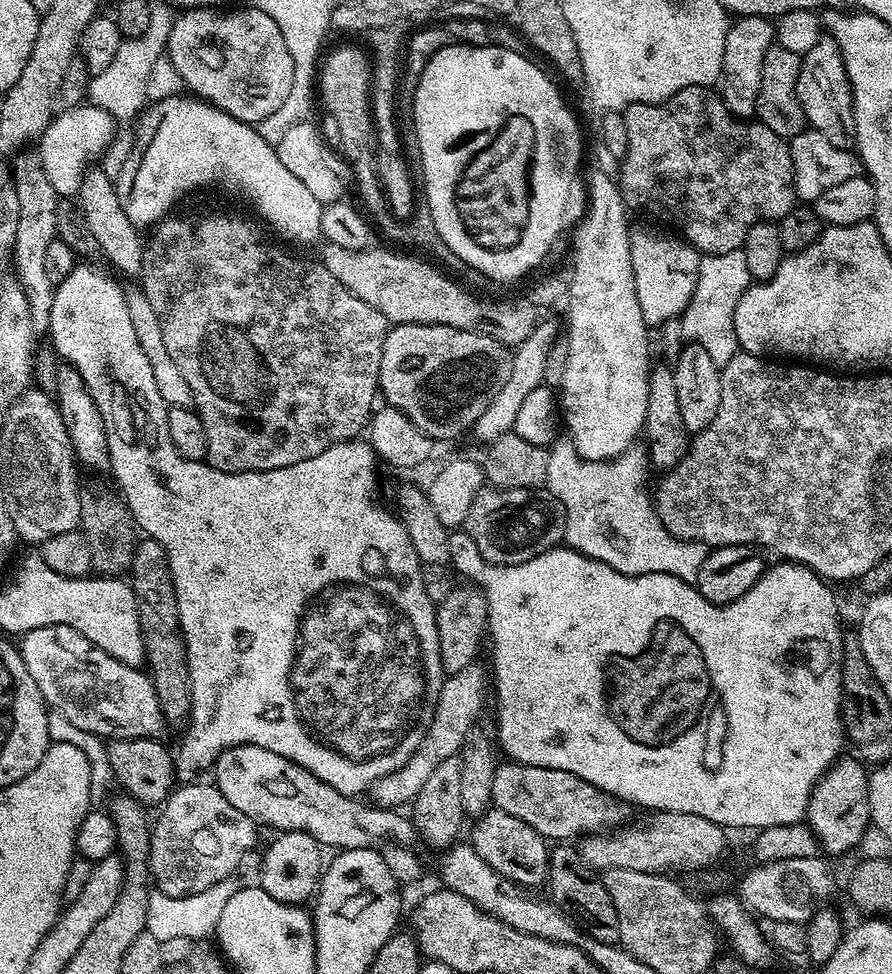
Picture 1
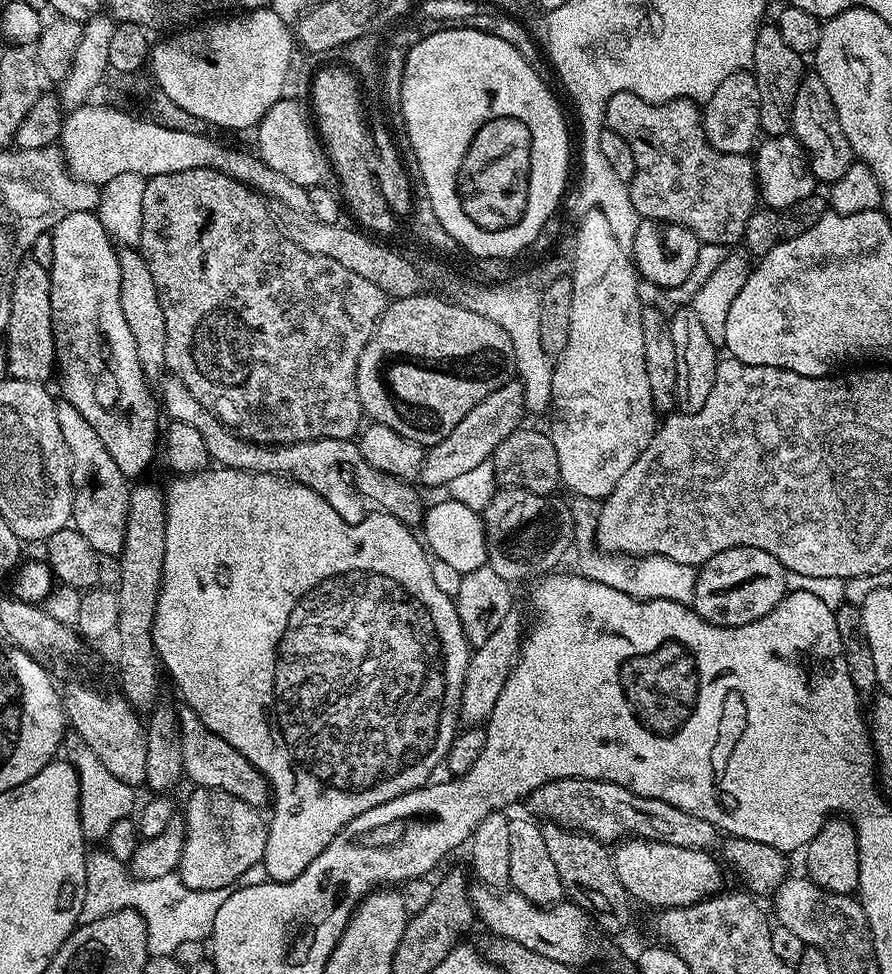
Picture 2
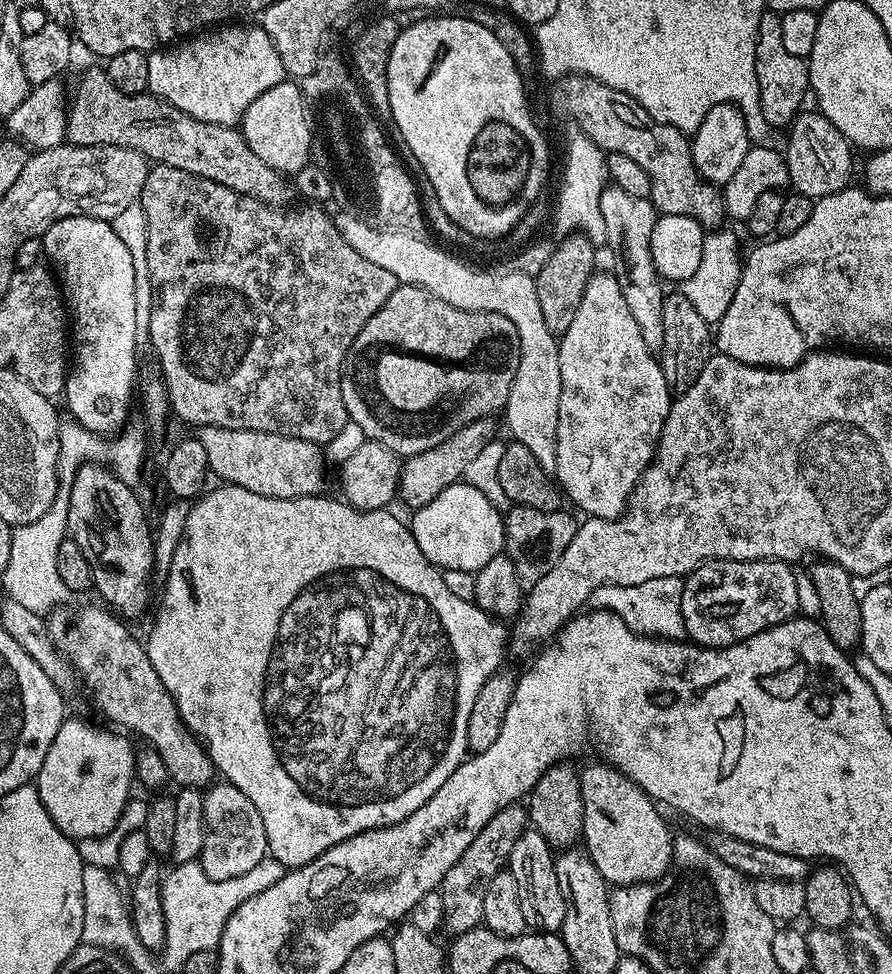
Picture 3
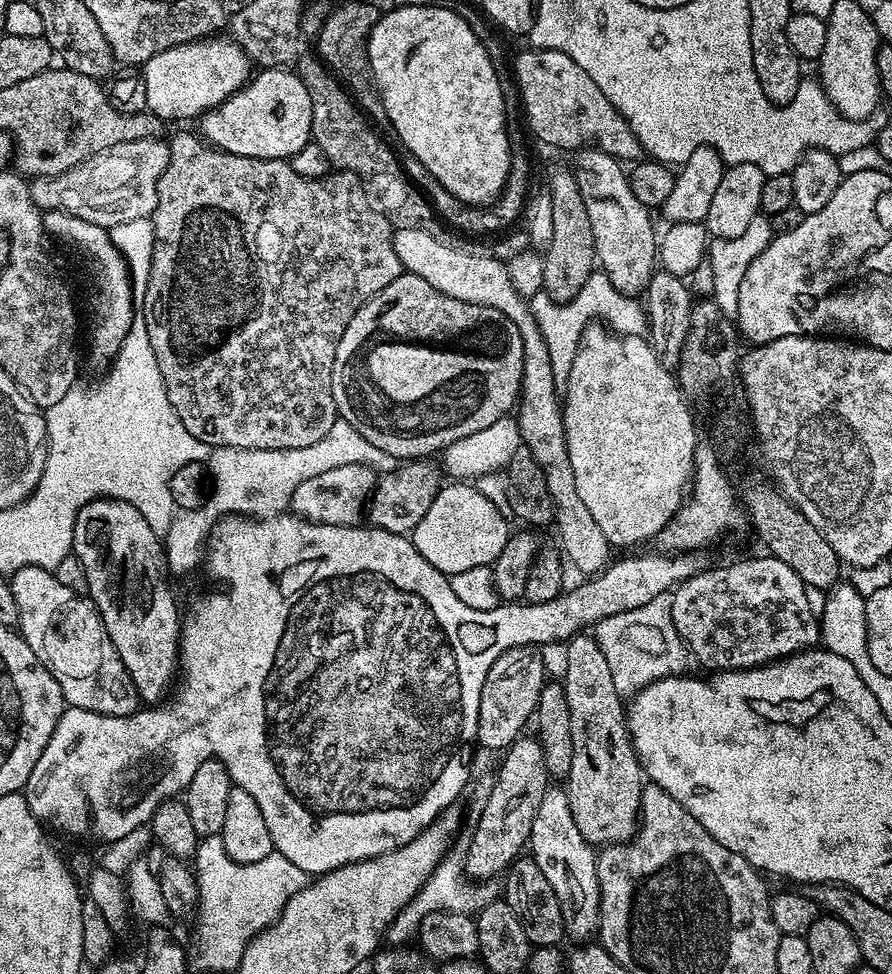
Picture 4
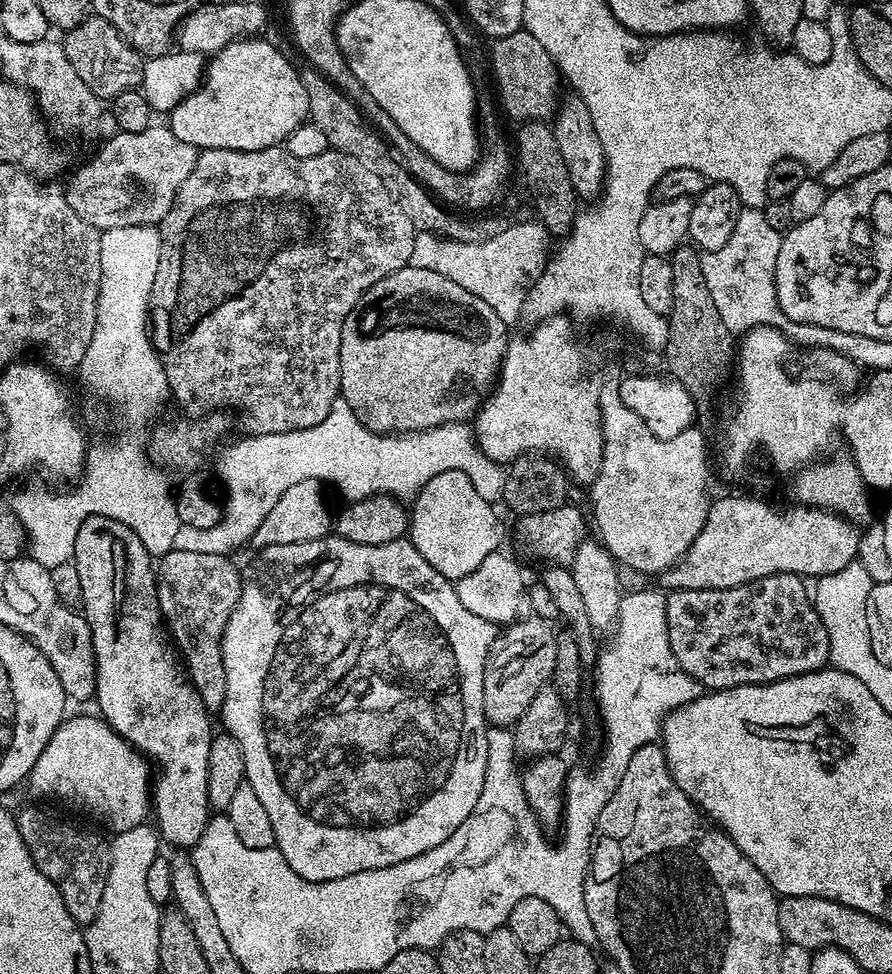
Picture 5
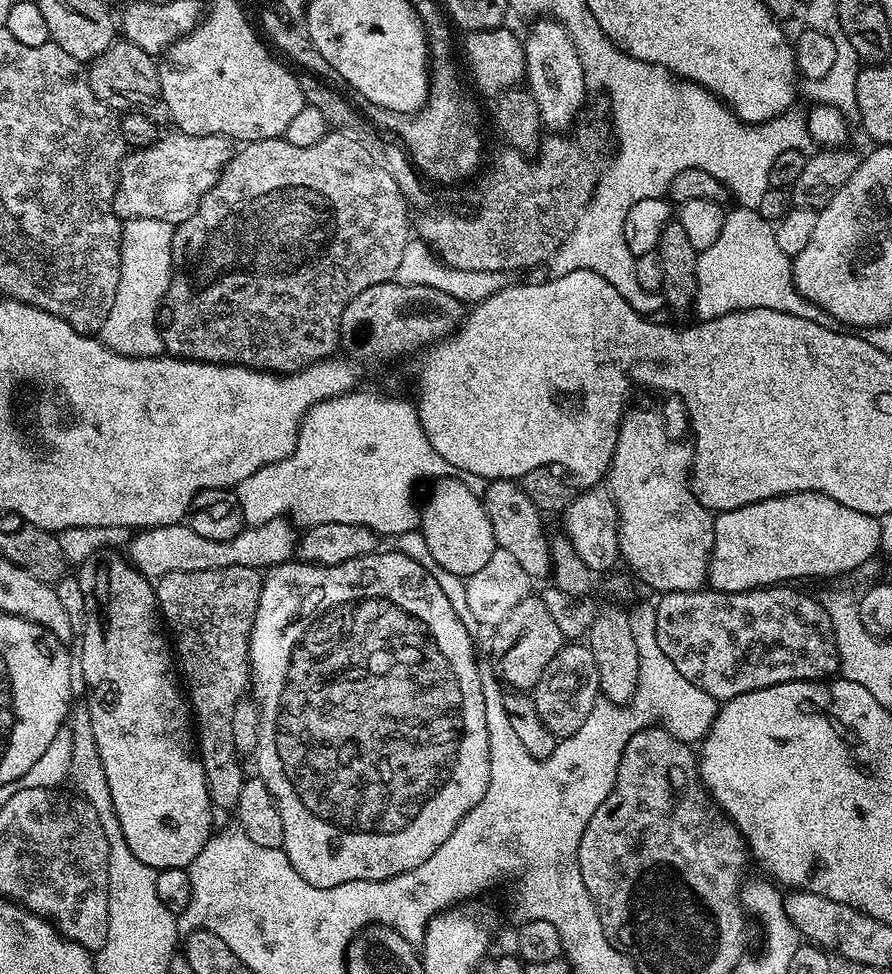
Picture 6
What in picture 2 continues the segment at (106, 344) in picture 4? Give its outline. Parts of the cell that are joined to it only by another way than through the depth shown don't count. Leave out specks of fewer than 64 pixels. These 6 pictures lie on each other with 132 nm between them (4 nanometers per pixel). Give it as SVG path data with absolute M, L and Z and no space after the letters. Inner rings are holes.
M96 212L66 214L51 231L54 242L54 262L50 269L52 289L52 329L56 335L56 363L58 380L63 399L68 400L98 430L98 438L110 450L110 458L118 462L118 470L129 478L140 476L148 468L148 463L158 456L158 428L156 432L156 410L158 400L148 387L150 381L145 376L138 360L138 350L134 348L134 338L126 318L122 318L120 301L120 267L118 266L117 245L102 226Z

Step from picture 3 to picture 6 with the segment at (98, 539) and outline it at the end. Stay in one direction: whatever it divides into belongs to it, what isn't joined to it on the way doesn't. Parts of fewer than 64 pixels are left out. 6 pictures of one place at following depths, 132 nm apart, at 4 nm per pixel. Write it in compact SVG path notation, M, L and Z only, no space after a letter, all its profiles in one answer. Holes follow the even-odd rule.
M96 551L89 560L85 560L78 568L78 579L82 586L82 594L86 598L86 610L88 611L88 619L82 629L84 645L80 648L80 660L78 656L78 672L79 675L80 672L84 675L84 684L88 687L86 703L94 726L94 742L98 742L98 754L102 758L102 770L106 770L106 782L110 790L110 798L114 802L114 810L118 814L118 822L122 826L126 846L130 846L130 850L134 850L134 856L141 859L142 862L146 862L146 866L151 868L157 870L163 868L187 869L188 865L194 862L194 858L198 858L198 850L202 850L202 846L206 846L206 842L214 835L214 827L212 828L214 805L208 793L204 767L198 759L198 752L194 747L194 717L190 711L189 701L178 683L178 672L174 667L174 652L170 647L169 637L162 631L162 620L158 615L153 581L144 576L138 569L133 568L121 553L120 557L116 552L104 551Z

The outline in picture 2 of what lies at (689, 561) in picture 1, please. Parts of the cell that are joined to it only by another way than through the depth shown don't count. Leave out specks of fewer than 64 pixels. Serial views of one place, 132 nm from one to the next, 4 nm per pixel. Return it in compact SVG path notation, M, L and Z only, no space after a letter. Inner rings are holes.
M580 498L575 502L577 504L571 505L574 548L575 551L584 552L580 556L579 575L585 576L587 580L602 582L614 590L622 590L622 594L630 594L636 600L673 600L679 604L691 605L697 574L693 565L674 562L665 556L621 556L597 550L594 547L597 513L593 501Z

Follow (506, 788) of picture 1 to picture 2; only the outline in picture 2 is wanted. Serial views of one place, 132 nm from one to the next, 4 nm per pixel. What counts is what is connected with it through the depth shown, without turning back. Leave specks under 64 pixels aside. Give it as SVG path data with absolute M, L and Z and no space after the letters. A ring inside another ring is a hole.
M558 778L554 782L538 786L538 790L527 797L527 804L533 817L545 816L545 821L559 824L562 828L585 832L601 842L620 842L625 838L635 838L666 842L670 846L694 850L712 850L715 849L716 836L718 837L718 830L710 822L706 822L706 818L686 814L686 810L678 810L678 806L670 806L670 802L662 802L658 798L642 798L642 794L626 790L626 786L618 786L605 780Z

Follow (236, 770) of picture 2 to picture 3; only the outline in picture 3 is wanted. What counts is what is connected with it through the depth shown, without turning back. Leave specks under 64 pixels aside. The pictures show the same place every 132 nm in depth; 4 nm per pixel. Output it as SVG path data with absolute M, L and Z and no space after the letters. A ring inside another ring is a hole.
M65 602L47 613L48 629L54 642L68 657L79 679L81 676L85 686L92 691L101 714L145 736L148 739L145 741L158 750L173 785L199 789L211 785L214 765L208 749L184 725L174 698L166 686L162 686L158 670L154 670L147 647L136 641L135 634L115 611L96 604L80 604L75 608L72 602Z

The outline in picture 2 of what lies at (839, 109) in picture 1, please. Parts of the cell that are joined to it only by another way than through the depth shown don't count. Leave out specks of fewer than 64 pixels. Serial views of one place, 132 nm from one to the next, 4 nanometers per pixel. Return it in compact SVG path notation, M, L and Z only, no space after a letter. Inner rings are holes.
M814 74L805 75L804 81L798 86L798 94L794 98L792 107L791 135L804 147L808 154L808 165L817 181L830 186L854 162L850 142L846 142L846 134L842 134L842 126L838 122L838 114L834 110L834 102L830 102L830 92L822 83L822 78Z

